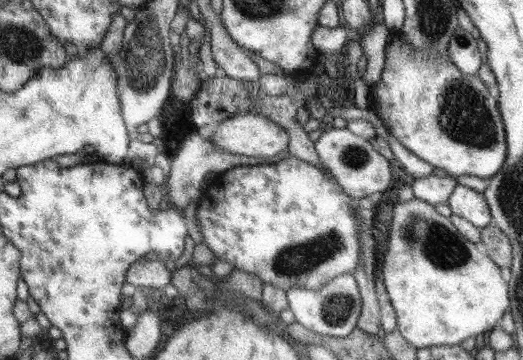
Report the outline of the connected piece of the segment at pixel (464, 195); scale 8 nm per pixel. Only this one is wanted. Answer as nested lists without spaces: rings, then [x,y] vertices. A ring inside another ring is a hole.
[[[457,184],[447,204],[453,215],[470,221],[475,227],[489,226],[492,222],[490,209],[482,193],[465,185]]]

